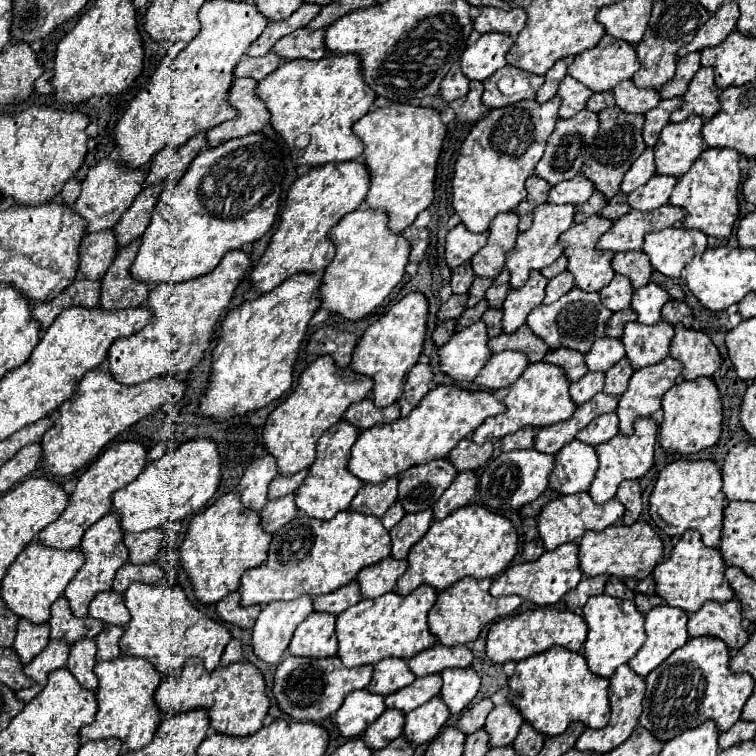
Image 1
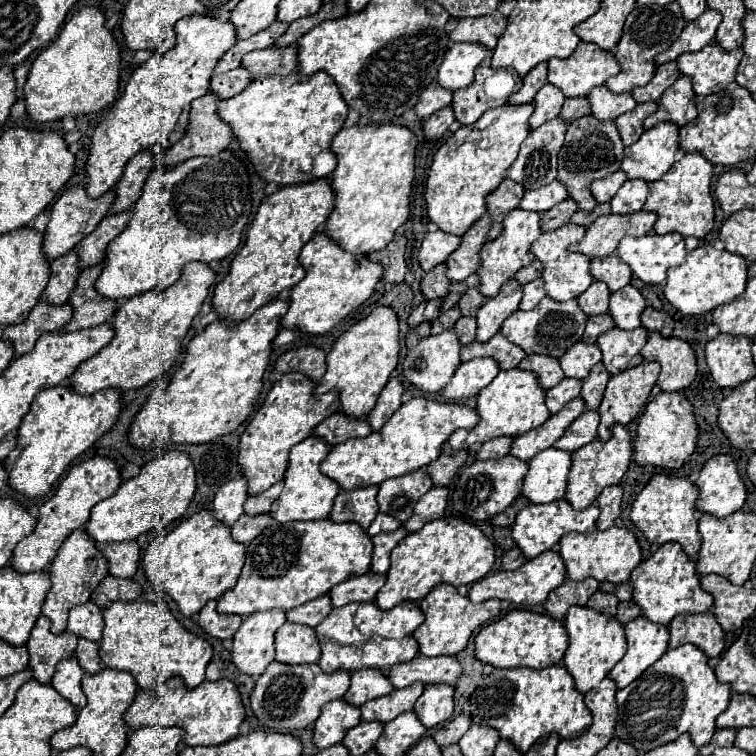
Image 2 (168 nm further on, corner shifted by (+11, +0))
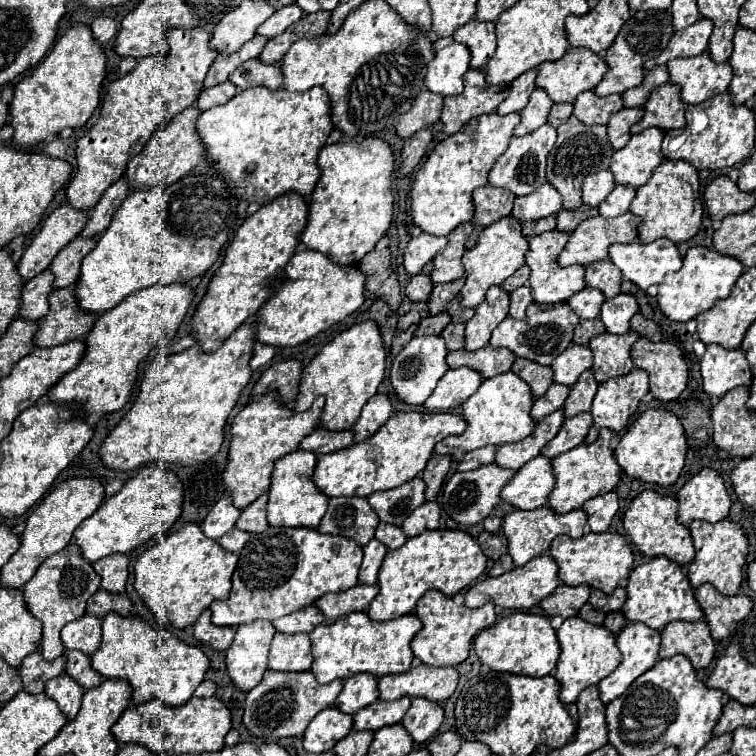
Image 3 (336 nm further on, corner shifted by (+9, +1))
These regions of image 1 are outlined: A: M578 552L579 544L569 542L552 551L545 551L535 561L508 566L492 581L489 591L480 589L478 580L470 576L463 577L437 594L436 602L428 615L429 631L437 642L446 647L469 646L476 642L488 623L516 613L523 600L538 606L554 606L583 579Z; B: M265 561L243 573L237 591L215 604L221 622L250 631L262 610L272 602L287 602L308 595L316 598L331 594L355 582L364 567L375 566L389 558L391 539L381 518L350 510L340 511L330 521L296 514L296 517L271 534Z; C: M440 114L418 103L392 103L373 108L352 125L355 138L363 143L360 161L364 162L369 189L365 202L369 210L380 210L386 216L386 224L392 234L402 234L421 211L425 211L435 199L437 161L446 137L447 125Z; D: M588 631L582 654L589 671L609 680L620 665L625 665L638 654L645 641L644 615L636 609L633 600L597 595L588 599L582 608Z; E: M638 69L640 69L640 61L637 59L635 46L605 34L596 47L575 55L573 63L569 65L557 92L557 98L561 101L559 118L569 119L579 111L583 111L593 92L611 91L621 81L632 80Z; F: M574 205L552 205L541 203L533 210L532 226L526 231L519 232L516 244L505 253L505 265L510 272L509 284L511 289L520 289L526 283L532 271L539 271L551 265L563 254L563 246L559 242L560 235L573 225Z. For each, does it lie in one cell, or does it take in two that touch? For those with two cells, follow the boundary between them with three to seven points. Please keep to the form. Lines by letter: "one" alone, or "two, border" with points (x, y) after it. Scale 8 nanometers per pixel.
A: two, border (487, 592), (494, 596), (517, 594), (523, 599)
B: two, border (237, 591), (239, 603), (242, 606), (261, 606)
C: one
D: one
E: two, border (566, 74), (570, 74), (593, 91)
F: one

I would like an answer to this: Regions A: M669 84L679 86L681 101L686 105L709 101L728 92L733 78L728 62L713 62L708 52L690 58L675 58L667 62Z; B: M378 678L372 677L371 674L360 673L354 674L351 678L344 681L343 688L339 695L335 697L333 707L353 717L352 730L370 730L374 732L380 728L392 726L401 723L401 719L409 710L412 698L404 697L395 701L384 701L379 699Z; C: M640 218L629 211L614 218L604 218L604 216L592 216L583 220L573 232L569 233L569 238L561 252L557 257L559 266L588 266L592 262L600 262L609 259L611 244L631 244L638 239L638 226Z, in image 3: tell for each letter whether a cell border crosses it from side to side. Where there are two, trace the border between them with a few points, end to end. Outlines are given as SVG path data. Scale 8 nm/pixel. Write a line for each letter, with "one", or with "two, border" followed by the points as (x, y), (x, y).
A: one
B: two, border (378, 699), (364, 707), (351, 714)
C: one

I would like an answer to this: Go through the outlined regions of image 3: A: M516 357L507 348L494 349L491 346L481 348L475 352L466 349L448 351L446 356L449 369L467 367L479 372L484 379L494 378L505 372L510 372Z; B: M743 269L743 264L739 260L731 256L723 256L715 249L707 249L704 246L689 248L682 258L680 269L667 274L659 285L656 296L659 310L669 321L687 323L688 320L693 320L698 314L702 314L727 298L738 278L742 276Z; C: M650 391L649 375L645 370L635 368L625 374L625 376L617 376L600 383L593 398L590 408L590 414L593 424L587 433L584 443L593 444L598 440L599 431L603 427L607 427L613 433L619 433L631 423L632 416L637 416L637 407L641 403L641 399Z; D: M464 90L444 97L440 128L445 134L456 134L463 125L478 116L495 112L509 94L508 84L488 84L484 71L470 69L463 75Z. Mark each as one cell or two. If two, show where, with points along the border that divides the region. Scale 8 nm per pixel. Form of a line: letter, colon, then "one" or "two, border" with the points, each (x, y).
A: one
B: one
C: one
D: one

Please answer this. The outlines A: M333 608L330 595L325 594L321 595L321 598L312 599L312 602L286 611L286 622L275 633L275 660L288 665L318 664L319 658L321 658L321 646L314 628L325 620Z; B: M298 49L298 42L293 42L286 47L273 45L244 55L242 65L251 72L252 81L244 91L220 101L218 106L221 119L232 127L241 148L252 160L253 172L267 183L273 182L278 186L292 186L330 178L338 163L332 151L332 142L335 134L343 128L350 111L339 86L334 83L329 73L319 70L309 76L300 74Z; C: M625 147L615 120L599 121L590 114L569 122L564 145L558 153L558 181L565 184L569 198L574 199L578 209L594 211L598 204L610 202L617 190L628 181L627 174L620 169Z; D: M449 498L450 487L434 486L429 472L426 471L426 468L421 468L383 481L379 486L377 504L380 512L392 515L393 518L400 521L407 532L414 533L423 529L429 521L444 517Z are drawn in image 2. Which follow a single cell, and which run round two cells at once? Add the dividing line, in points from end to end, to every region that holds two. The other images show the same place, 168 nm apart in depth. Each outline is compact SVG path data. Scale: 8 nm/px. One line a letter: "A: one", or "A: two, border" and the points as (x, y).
A: two, border (286, 622), (298, 622), (314, 627)
B: two, border (298, 70), (286, 75), (262, 74), (252, 78)
C: two, border (619, 169), (603, 178), (595, 180), (590, 185), (590, 192), (598, 203)
D: two, border (433, 486), (416, 501), (412, 514), (402, 524)

